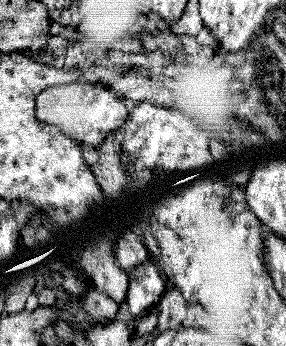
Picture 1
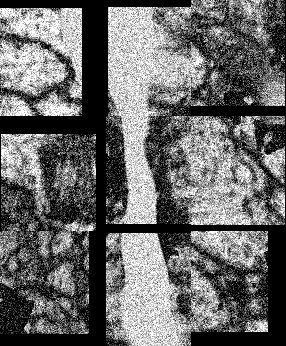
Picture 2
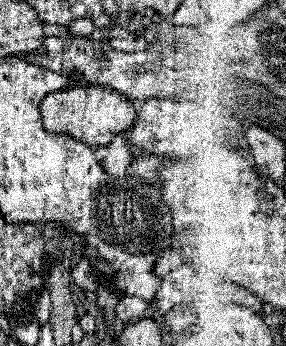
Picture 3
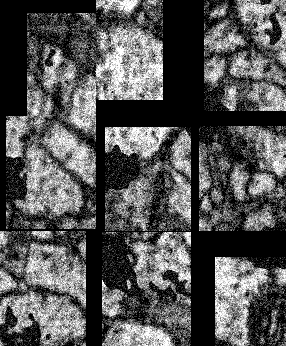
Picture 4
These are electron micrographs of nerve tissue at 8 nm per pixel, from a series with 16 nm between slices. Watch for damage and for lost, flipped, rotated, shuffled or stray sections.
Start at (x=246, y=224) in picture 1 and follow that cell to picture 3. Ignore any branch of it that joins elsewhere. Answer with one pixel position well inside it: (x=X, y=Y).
(x=238, y=225)

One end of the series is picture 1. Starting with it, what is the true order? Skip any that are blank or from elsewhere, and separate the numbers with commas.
1, 3, 2, 4

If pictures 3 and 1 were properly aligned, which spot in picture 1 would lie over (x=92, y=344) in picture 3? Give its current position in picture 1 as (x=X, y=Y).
(x=48, y=321)

